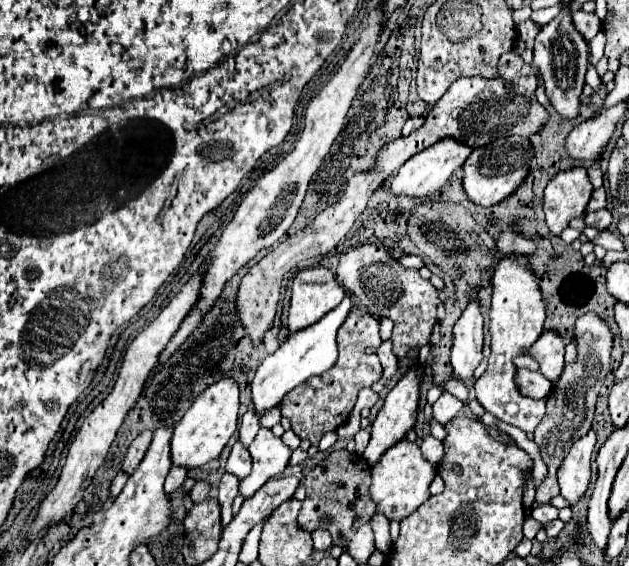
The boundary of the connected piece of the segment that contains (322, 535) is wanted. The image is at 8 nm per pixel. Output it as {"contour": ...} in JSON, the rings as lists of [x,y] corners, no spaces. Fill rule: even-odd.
{"contour":[[[315,530],[313,542],[315,542],[315,550],[329,550],[331,548],[331,536],[325,530]]]}

